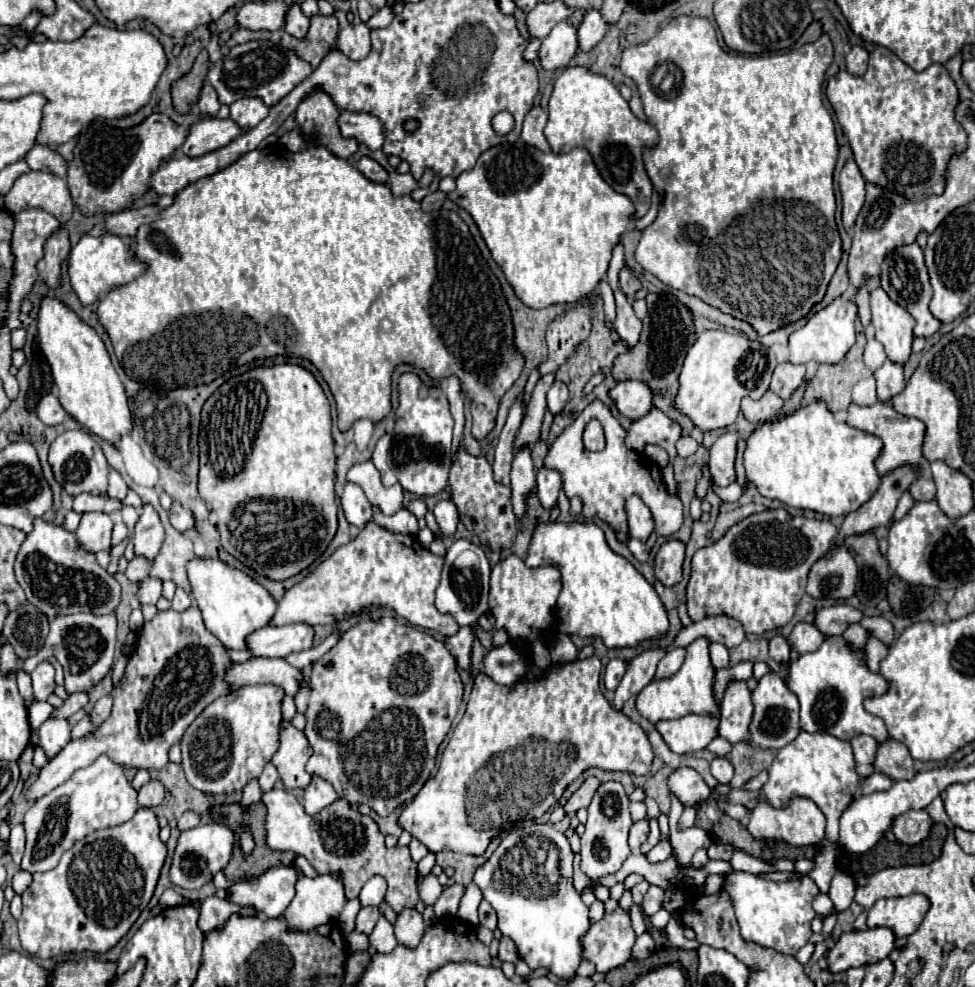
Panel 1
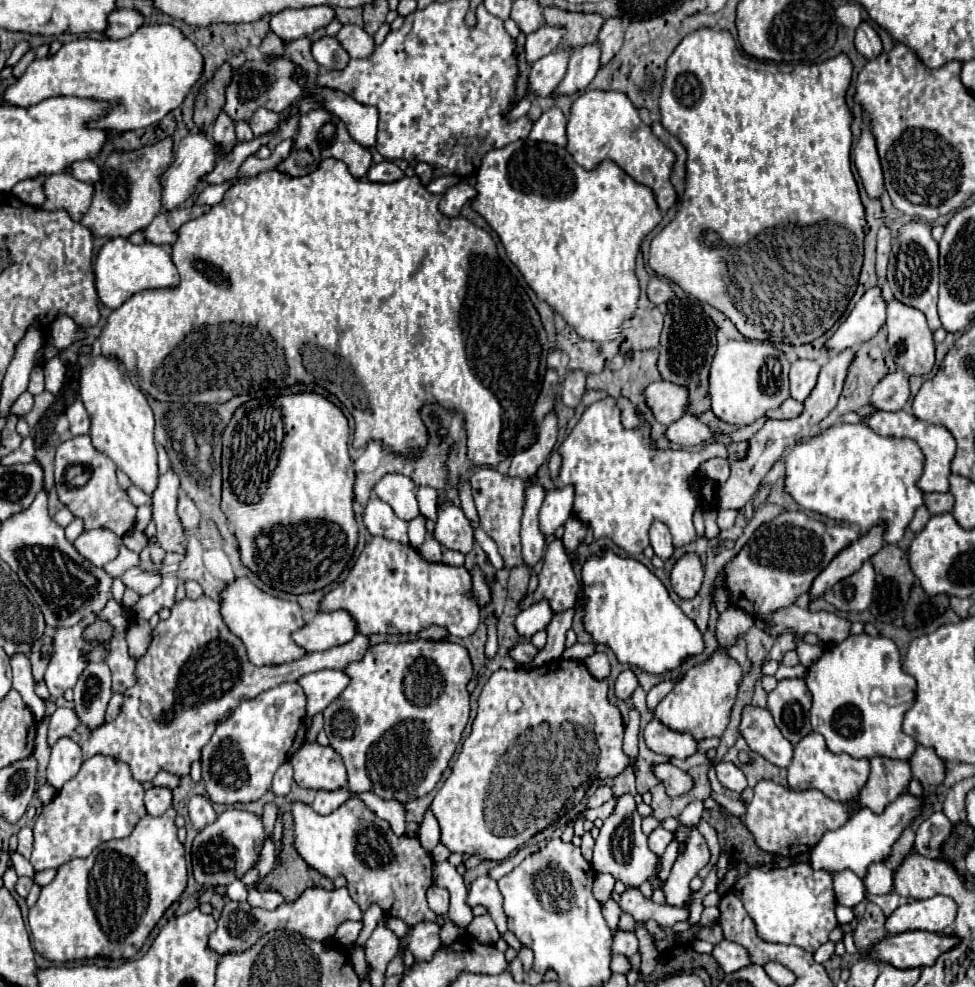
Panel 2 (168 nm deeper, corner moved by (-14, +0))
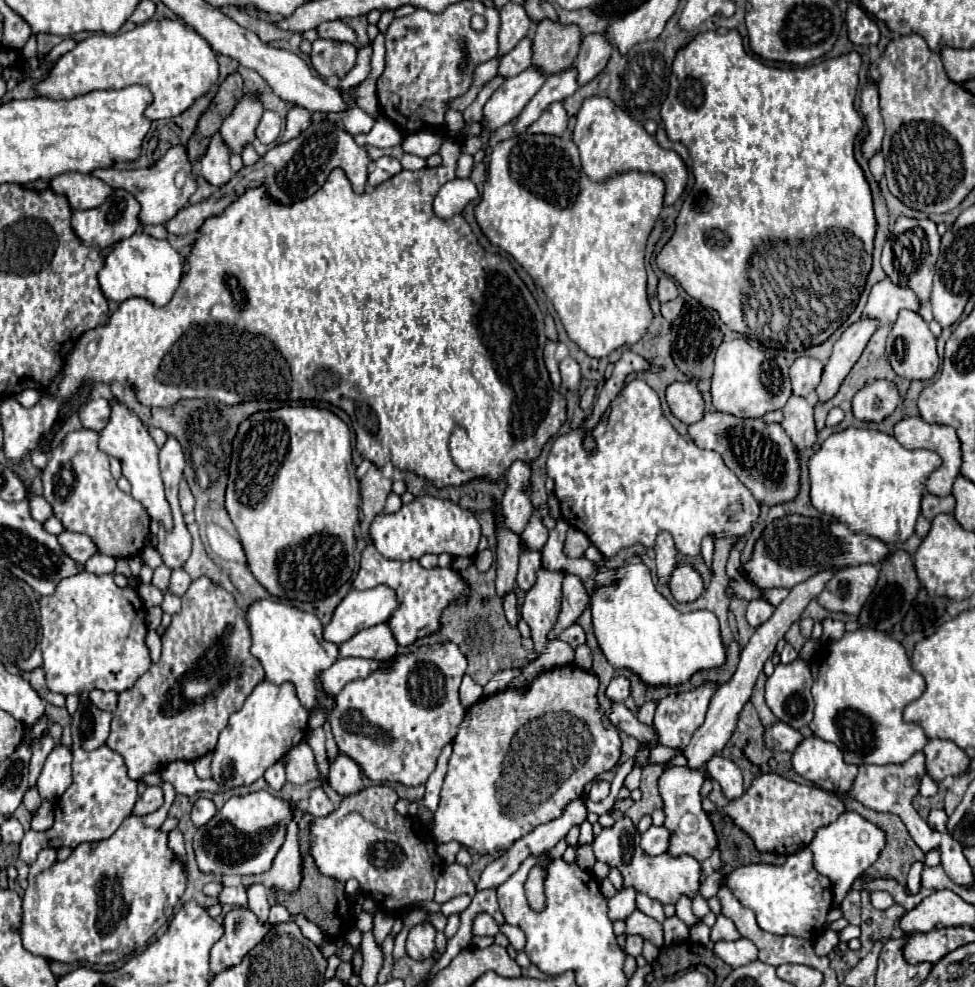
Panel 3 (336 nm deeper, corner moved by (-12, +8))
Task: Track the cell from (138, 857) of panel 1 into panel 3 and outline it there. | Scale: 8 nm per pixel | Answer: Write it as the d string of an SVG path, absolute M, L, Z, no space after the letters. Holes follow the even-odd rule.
M164 782L164 806L160 810L146 818L128 816L110 838L78 846L68 860L54 862L48 870L30 880L24 894L22 920L22 944L30 954L62 964L114 964L148 944L158 928L168 922L178 898L186 890L186 866L168 848L168 834L160 830L174 798L174 786Z

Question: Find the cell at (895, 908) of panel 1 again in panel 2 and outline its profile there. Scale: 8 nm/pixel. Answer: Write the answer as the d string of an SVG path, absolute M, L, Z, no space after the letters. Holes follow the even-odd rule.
M932 896L926 900L914 900L898 906L886 918L886 930L900 934L906 930L942 932L956 918L956 902L948 896Z

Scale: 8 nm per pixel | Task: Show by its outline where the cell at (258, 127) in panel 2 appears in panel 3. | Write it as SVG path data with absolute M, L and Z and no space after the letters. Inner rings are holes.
M264 112L262 114L262 120L258 124L258 130L256 130L256 136L262 144L272 144L278 140L280 136L280 128L282 128L282 120L276 112Z

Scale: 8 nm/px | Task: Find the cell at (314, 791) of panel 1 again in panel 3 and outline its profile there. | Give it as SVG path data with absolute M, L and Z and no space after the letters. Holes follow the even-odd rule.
M314 788L312 794L310 794L308 812L310 812L314 818L324 818L324 816L328 816L332 810L334 810L334 804L332 804L332 800L328 798L328 794L326 794L322 788Z

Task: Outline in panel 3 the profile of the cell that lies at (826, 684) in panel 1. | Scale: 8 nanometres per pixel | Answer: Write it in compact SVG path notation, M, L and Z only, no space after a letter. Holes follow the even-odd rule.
M858 628L856 632L846 632L840 640L824 644L814 658L810 660L812 668L812 696L816 702L814 720L810 722L810 730L814 736L822 738L824 742L832 742L844 754L846 764L904 764L916 752L920 752L928 738L920 726L904 722L902 710L906 704L918 700L926 690L926 682L922 674L912 670L910 658L900 642L890 638L878 630L864 630Z

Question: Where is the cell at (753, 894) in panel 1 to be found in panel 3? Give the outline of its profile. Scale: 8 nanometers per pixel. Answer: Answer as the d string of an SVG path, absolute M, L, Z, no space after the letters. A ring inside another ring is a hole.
M804 848L790 854L782 866L748 864L736 868L724 882L738 902L756 914L758 926L770 934L790 934L816 940L826 928L826 914L832 906L832 884L812 866L812 852Z

